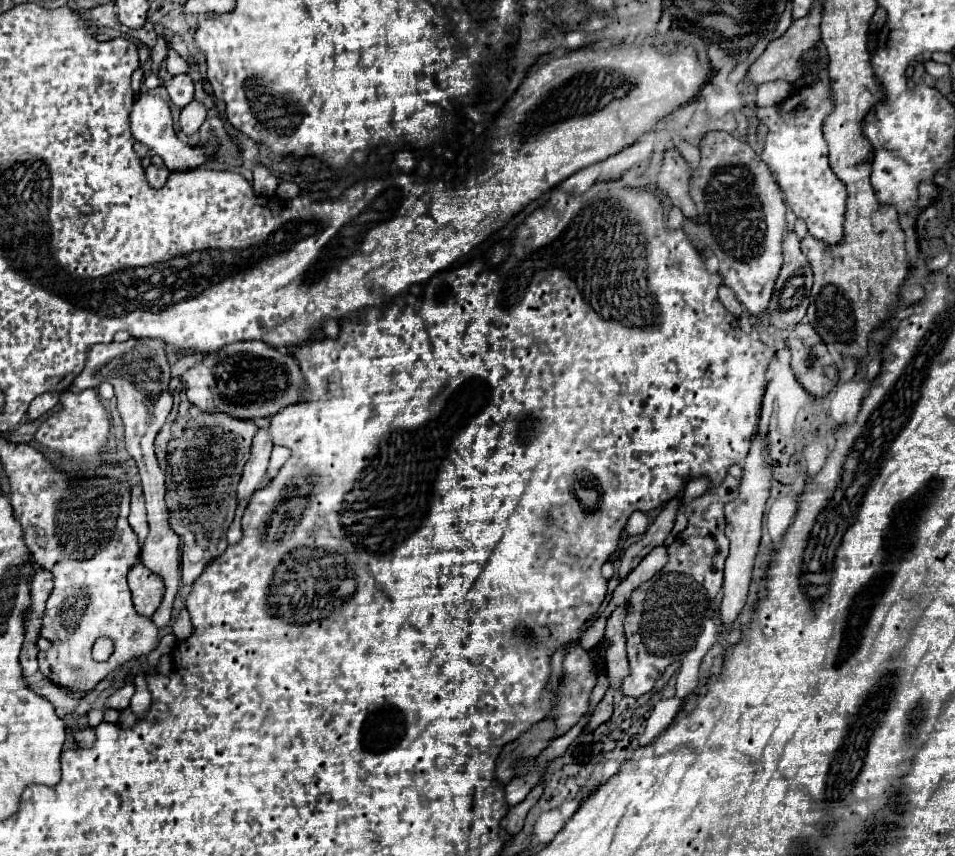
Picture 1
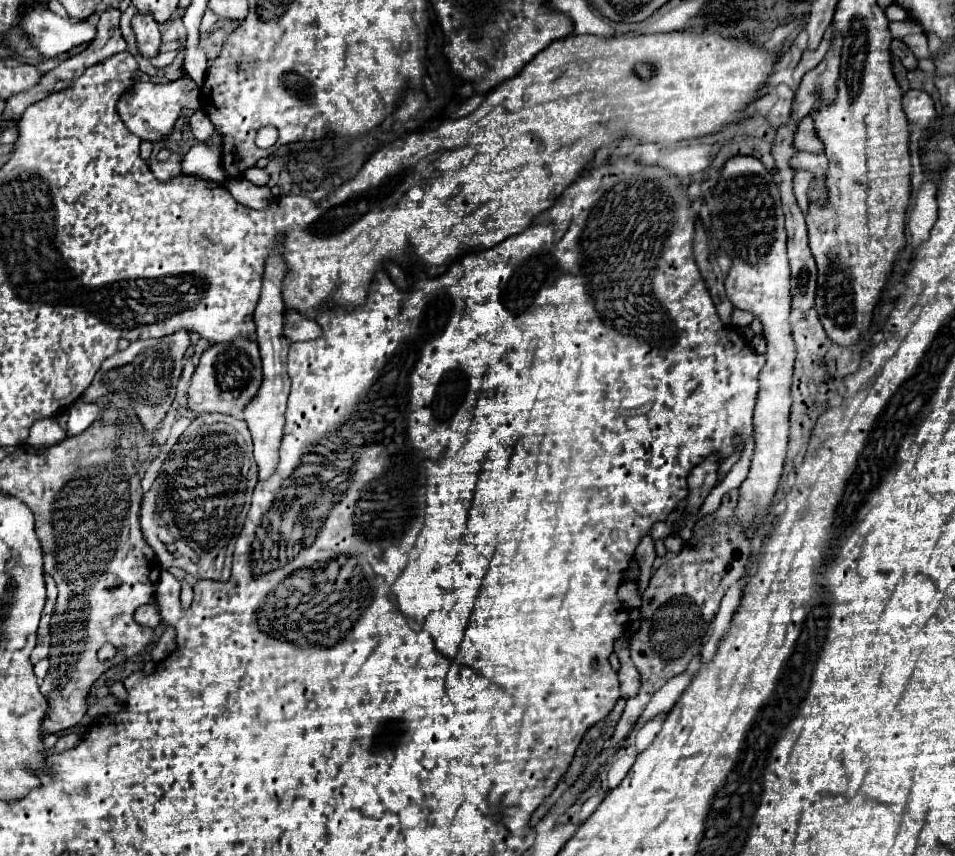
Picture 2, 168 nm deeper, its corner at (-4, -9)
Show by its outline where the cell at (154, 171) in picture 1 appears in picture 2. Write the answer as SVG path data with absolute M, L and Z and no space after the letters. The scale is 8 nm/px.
M172 154L172 158L164 162L158 162L158 160L150 162L150 170L158 182L168 182L170 178L180 174L180 154Z

